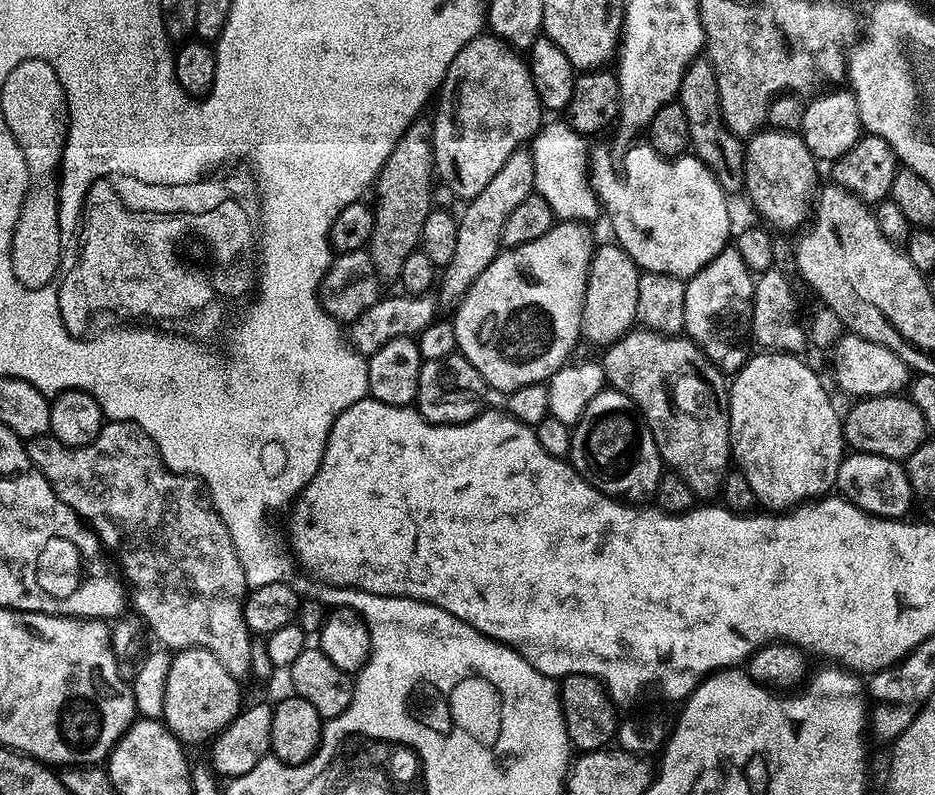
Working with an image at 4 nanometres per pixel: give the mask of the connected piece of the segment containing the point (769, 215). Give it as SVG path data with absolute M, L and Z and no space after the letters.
M761 130L747 141L744 150L744 192L773 229L799 229L809 219L810 205L818 188L816 167L816 157L810 154L799 134Z

